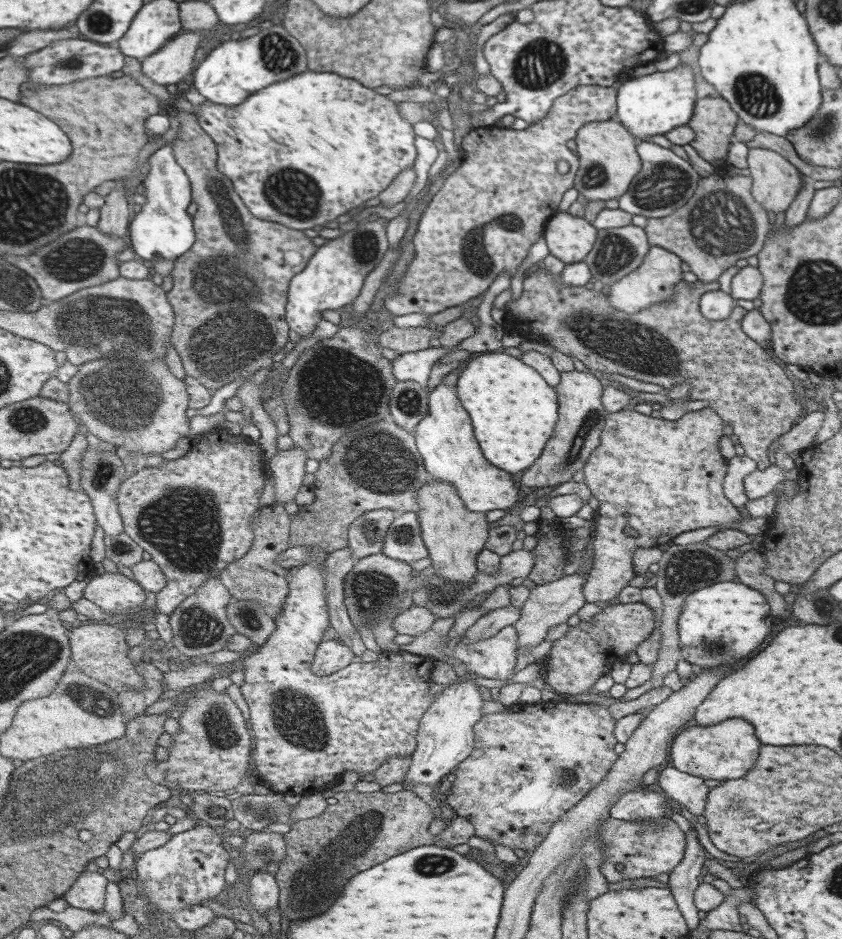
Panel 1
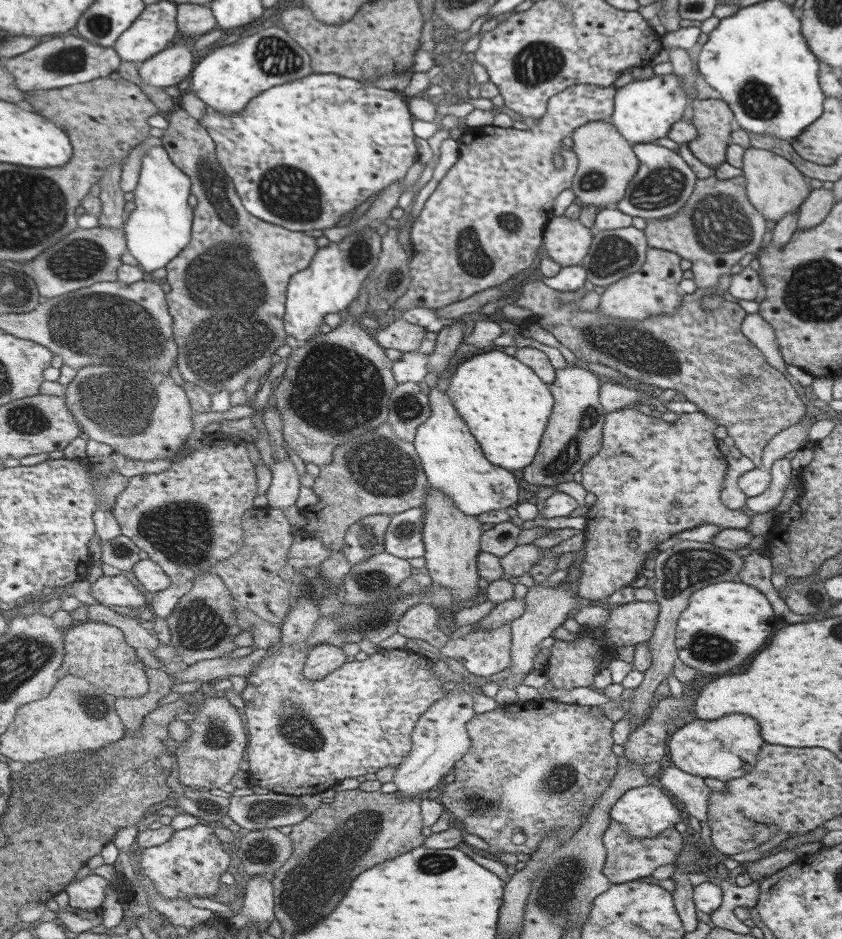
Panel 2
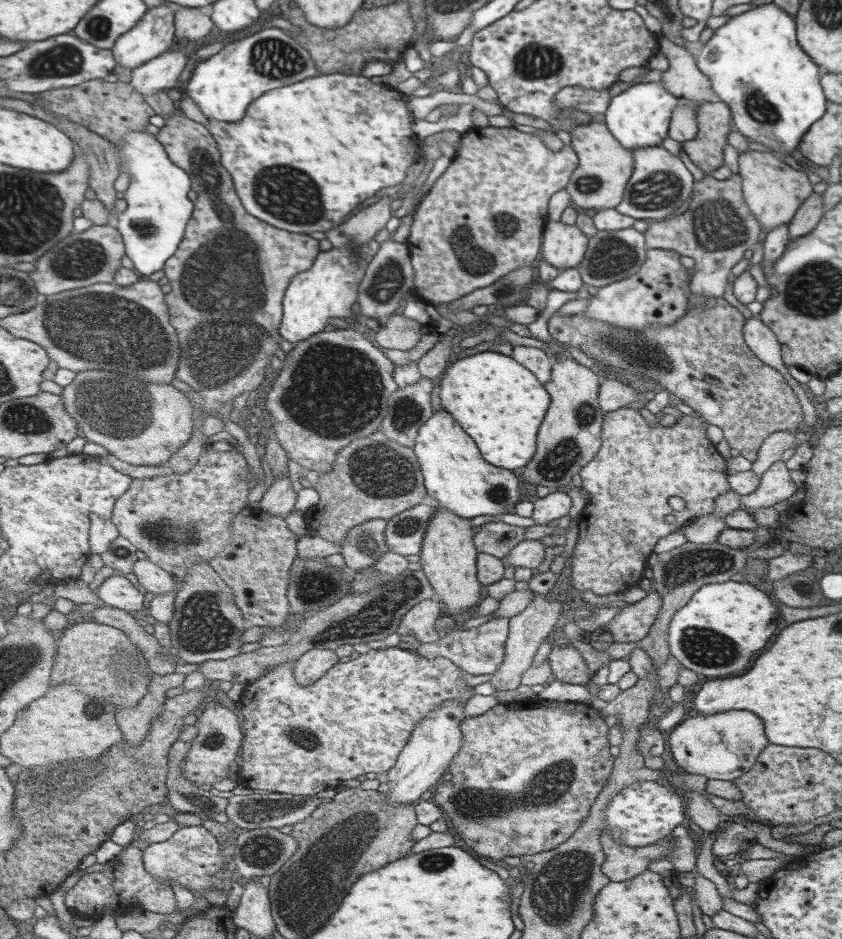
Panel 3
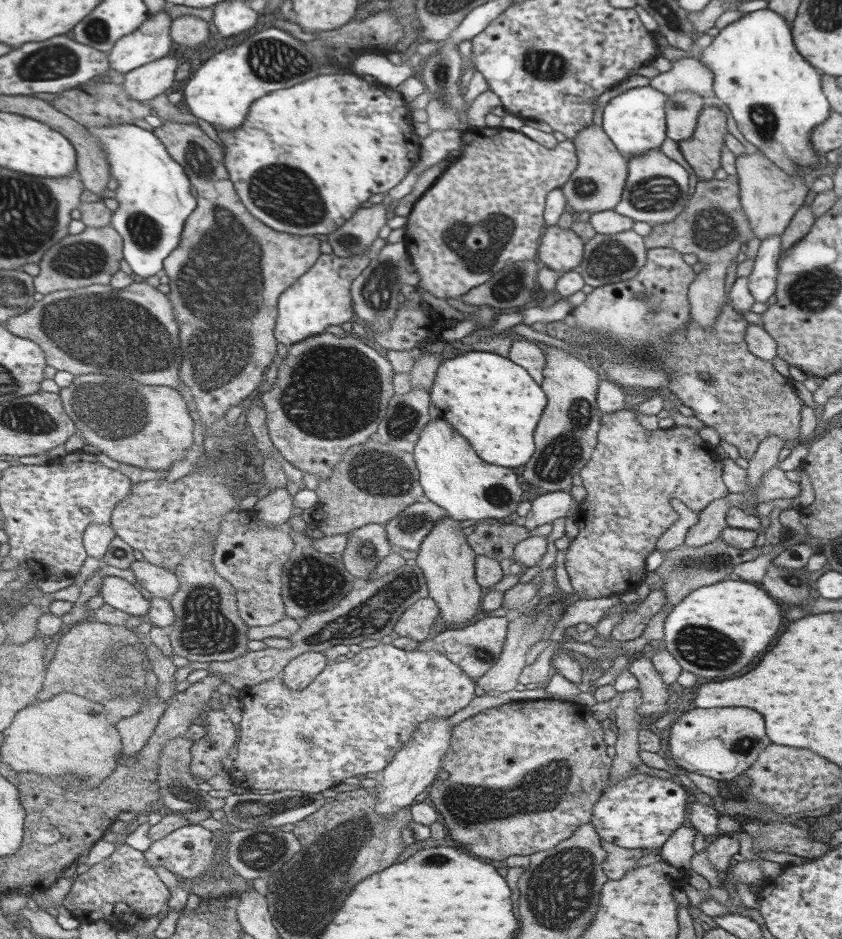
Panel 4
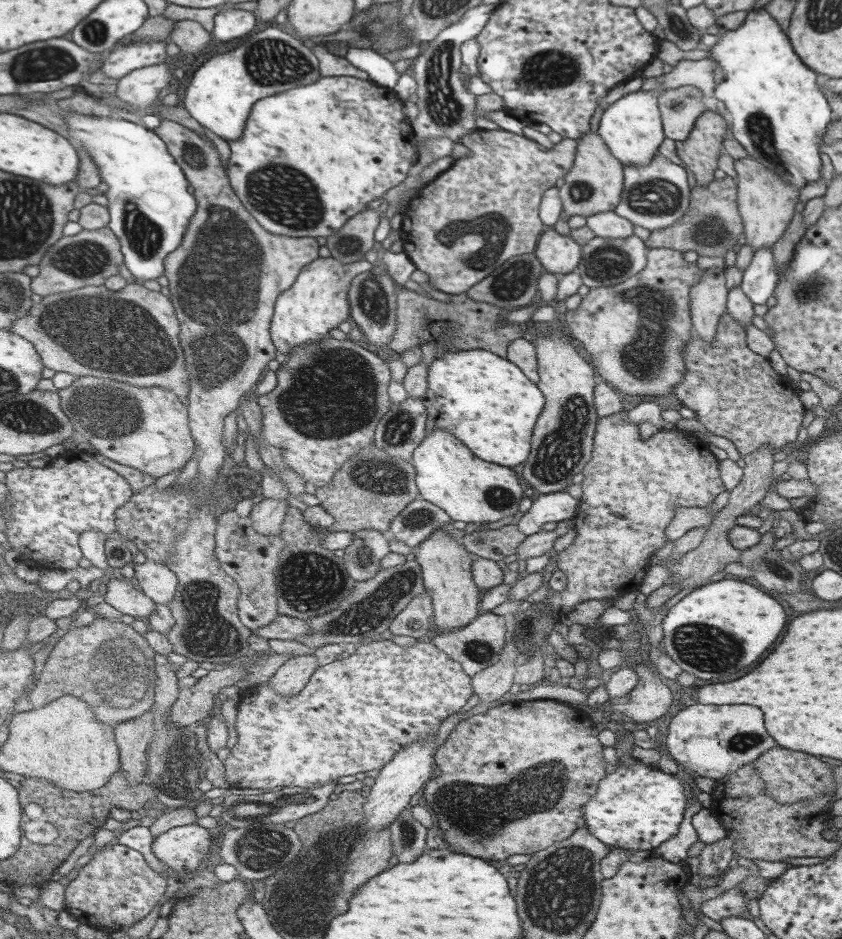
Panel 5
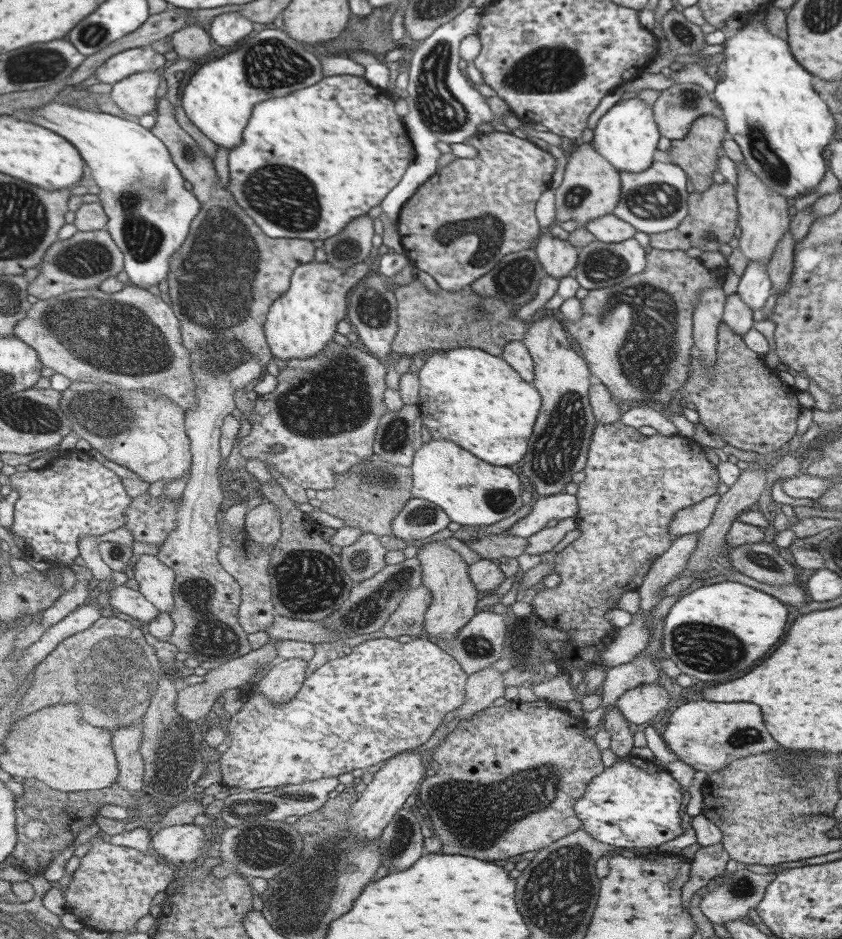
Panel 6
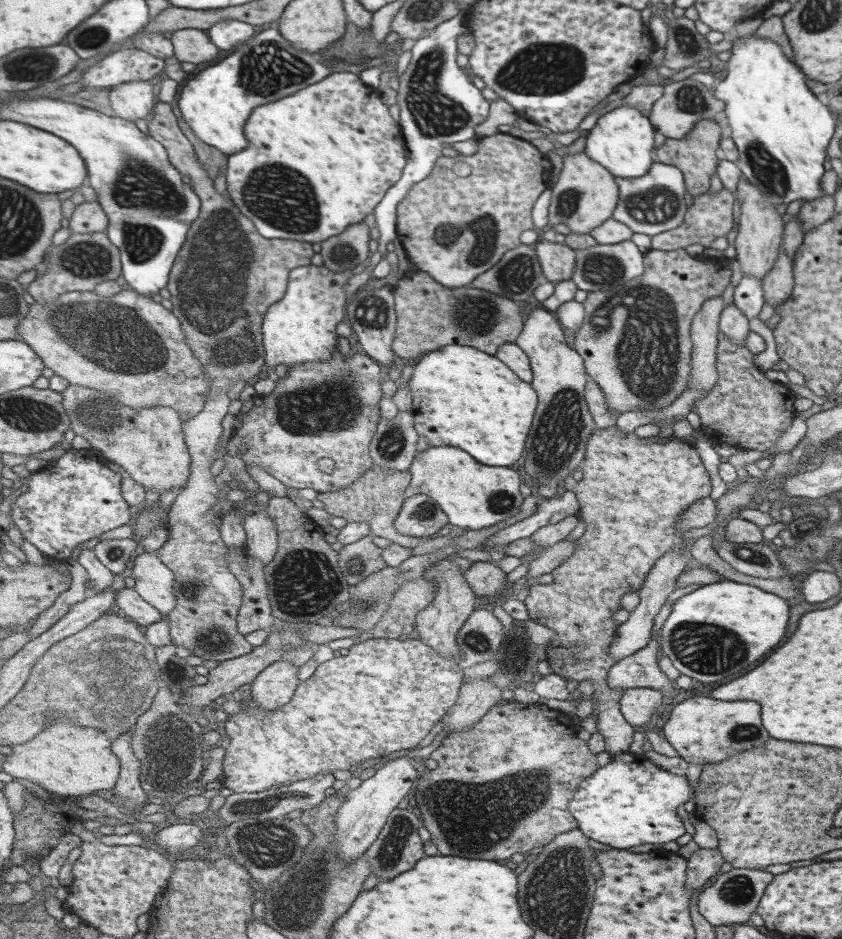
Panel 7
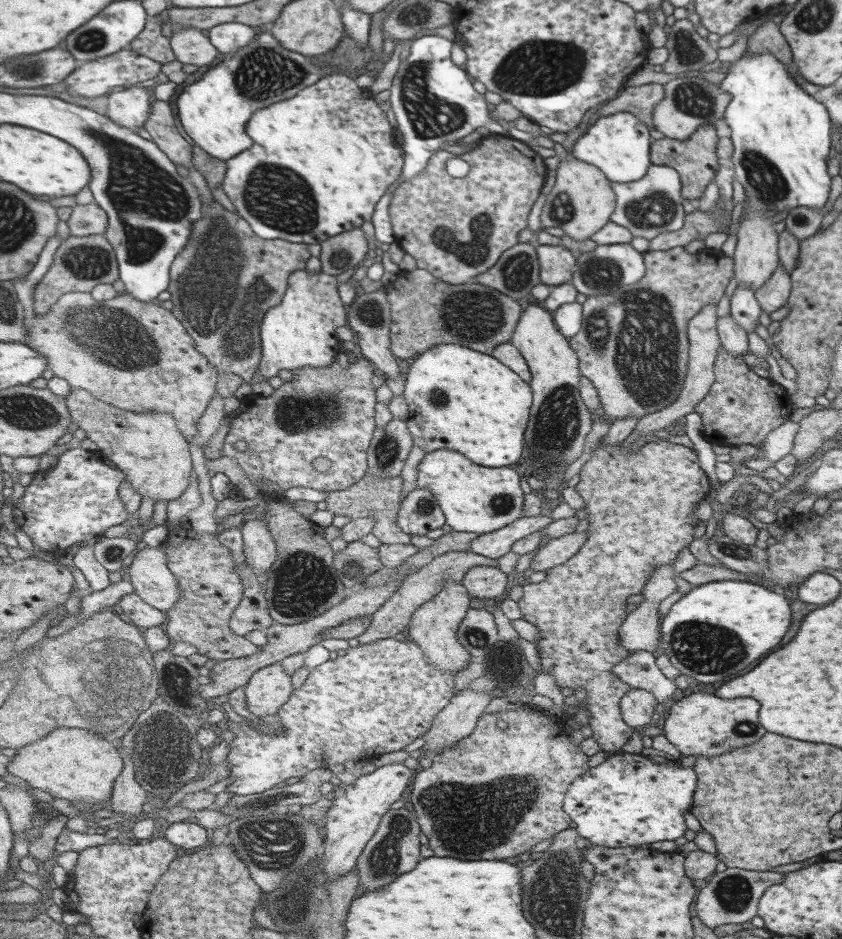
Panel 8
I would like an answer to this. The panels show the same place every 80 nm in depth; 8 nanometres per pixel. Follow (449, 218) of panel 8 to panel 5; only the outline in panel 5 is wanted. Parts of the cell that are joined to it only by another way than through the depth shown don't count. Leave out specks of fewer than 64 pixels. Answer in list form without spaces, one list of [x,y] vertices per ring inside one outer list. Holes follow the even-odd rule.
[[[476,129],[471,134],[465,135],[461,143],[469,148],[470,153],[468,157],[457,159],[459,160],[457,176],[453,178],[451,176],[453,172],[446,170],[447,174],[440,174],[427,183],[405,207],[400,230],[404,252],[411,257],[416,268],[429,277],[432,287],[449,296],[468,293],[469,289],[478,285],[479,281],[510,256],[534,253],[543,231],[549,228],[548,224],[542,224],[539,219],[541,194],[563,182],[563,177],[574,164],[575,151],[579,146],[579,140],[570,140],[543,150],[539,142],[503,129],[490,131]],[[465,160],[467,164],[471,160],[469,176],[461,172],[461,164]]]

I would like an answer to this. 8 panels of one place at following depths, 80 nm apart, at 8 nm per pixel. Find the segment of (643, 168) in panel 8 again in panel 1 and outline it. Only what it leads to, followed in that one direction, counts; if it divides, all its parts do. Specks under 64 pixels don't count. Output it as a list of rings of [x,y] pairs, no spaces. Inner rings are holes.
[[[678,65],[669,72],[647,74],[647,76],[629,77],[617,87],[617,109],[614,120],[626,127],[636,141],[646,136],[669,133],[676,126],[686,125],[694,112],[695,90],[693,90],[693,68]]]

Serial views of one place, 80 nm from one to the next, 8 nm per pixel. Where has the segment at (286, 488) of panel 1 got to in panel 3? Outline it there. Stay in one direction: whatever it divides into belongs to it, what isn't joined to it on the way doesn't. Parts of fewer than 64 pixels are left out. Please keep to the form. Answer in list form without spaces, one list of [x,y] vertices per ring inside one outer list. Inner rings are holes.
[[[281,475],[275,478],[267,488],[259,503],[259,508],[284,517],[295,510],[295,502],[297,502],[297,492],[293,488],[291,478],[287,475]]]

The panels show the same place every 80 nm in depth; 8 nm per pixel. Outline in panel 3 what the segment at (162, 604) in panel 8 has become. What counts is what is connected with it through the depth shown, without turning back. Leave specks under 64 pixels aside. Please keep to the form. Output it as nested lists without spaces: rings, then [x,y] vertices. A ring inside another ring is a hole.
[[[148,558],[139,560],[133,567],[134,580],[155,596],[179,590],[179,582],[174,579],[174,576]]]

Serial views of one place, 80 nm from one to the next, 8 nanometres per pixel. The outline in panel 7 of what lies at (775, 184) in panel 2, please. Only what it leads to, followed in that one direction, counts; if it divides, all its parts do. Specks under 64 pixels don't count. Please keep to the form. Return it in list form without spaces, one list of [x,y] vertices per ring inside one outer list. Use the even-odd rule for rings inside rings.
[[[743,179],[738,180],[734,195],[739,202],[738,231],[734,240],[735,259],[739,262],[741,276],[755,276],[762,280],[767,271],[773,268],[784,233],[783,220],[779,218],[781,212],[777,212],[777,205],[767,199],[760,188]]]

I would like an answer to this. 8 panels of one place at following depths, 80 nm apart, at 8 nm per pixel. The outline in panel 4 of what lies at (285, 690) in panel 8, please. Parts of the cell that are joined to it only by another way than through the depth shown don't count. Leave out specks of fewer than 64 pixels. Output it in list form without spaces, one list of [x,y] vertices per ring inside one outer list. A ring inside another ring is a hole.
[[[311,651],[294,658],[284,670],[283,676],[286,685],[293,690],[307,688],[331,661],[324,652]]]

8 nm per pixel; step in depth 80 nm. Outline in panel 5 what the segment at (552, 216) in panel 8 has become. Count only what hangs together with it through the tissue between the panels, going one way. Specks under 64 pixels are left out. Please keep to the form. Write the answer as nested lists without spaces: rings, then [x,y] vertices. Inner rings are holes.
[[[587,130],[578,140],[574,164],[563,177],[563,185],[558,188],[562,204],[561,217],[578,214],[587,218],[597,213],[613,211],[622,198],[624,166],[610,153],[606,143],[596,132]]]

